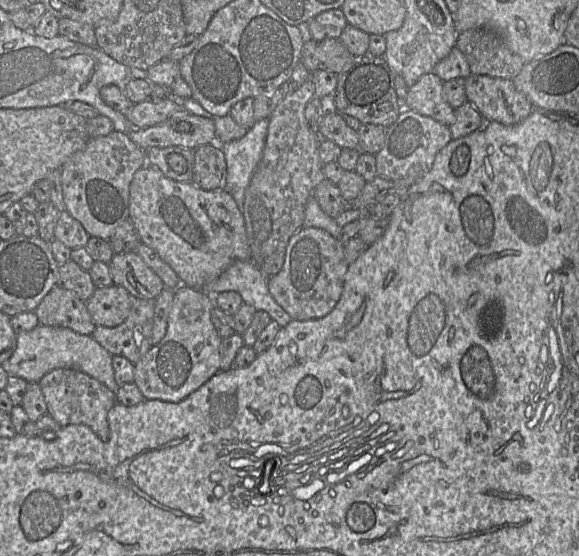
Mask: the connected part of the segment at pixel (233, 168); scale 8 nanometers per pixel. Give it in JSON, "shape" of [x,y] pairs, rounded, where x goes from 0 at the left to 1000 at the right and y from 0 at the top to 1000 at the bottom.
{"shape":[[[463,214],[442,216],[418,248],[382,259],[392,297],[387,340],[401,351],[415,379],[423,342],[453,286],[463,225]]]}

